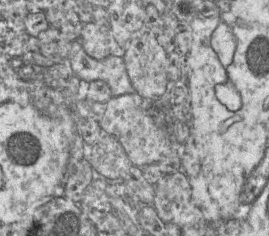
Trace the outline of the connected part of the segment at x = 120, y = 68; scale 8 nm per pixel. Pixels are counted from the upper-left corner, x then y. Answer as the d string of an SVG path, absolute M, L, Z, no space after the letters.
M75 40L72 42L68 64L72 73L83 81L106 82L113 97L135 92L122 57L109 55L101 60L94 59L85 52L80 41Z

